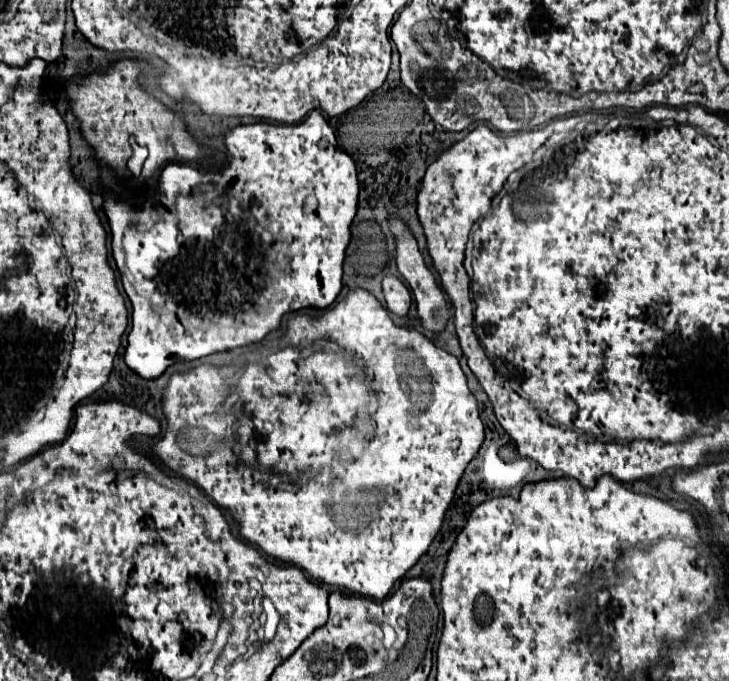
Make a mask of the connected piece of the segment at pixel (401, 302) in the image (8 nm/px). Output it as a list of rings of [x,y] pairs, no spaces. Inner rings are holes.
[[[385,276],[383,278],[383,294],[387,300],[387,308],[399,316],[405,316],[411,306],[411,292],[405,286],[403,280],[397,276]]]

